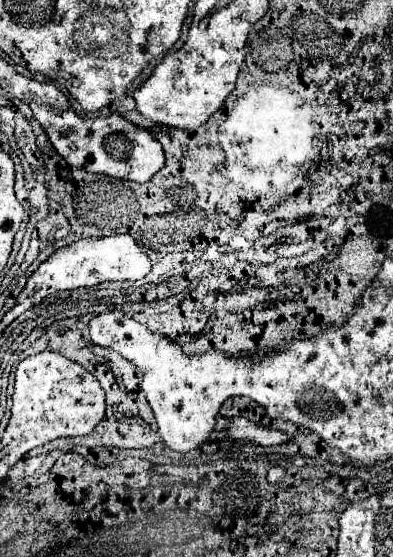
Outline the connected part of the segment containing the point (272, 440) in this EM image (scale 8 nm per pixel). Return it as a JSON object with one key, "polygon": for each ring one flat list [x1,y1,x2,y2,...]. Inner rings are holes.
{"polygon":[[234,419,234,423,230,425,230,437,232,439,240,439,240,441,250,441,256,445,280,445,290,441,290,437,282,431,268,431,248,419]]}

